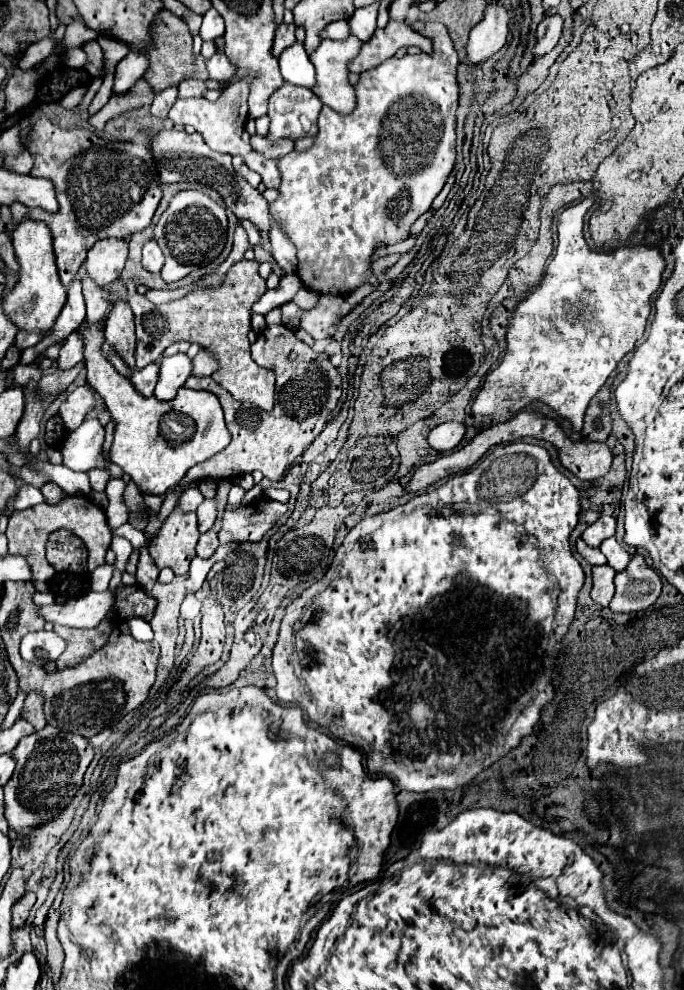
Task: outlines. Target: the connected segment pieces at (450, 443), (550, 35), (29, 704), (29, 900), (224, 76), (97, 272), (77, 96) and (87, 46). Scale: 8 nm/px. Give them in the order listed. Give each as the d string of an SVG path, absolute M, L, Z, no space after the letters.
M445 422L429 432L427 442L437 452L451 452L453 448L457 448L463 434L465 434L465 426L461 422Z
M557 14L545 16L541 20L541 24L537 26L537 44L533 46L533 58L541 58L557 46L561 28L563 28L563 20Z
M27 696L23 702L23 710L21 710L21 718L25 718L29 724L33 724L35 730L45 728L45 716L43 716L43 698L35 700L33 696Z
M27 892L21 900L17 900L13 904L13 928L21 928L25 924L33 904L35 904L35 894L33 892Z
M221 50L213 58L207 60L207 70L209 70L209 78L219 80L219 82L231 80L235 76L235 72L237 72L235 64L231 64L229 58Z
M107 238L95 242L95 246L89 250L85 268L89 278L97 286L107 286L115 282L127 262L127 242L119 238Z
M77 86L77 88L73 88L67 96L61 98L61 106L63 106L63 108L75 108L75 106L81 102L81 98L85 96L85 92L87 92L87 86Z
M97 40L86 42L82 46L87 54L87 62L84 69L89 73L91 78L99 77L103 67L103 52Z

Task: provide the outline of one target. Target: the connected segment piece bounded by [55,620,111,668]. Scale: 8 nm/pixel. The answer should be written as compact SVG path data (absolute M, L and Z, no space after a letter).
M105 620L105 626L99 624L97 628L91 628L91 630L55 626L55 632L67 642L65 652L57 660L57 666L67 668L67 666L75 666L75 664L87 660L93 652L99 650L111 634L111 624Z

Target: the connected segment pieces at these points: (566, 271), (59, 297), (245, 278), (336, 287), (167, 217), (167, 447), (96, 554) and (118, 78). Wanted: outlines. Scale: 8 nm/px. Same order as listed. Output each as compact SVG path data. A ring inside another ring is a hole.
M595 196L581 200L575 206L569 206L559 216L559 246L545 270L541 286L531 292L525 300L517 304L513 316L507 324L507 346L503 358L479 390L473 400L473 416L493 416L497 420L507 420L517 412L525 410L531 402L547 404L557 416L569 420L573 432L581 434L585 410L591 398L605 384L609 374L615 370L619 360L635 348L635 342L645 332L645 322L651 312L651 296L659 290L665 260L657 246L639 242L637 246L623 246L615 252L597 252L593 250L585 236L585 214L595 204Z
M23 218L13 232L13 246L19 260L19 282L3 298L3 310L19 330L49 330L65 304L67 292L61 286L61 280L55 266L53 254L53 236L45 222L35 222Z
M241 260L229 268L223 282L215 288L193 288L187 296L167 302L153 304L145 296L137 294L137 284L129 282L129 306L135 314L137 326L137 368L145 368L151 362L157 362L163 350L179 340L187 340L191 344L199 344L201 350L209 350L215 354L219 368L211 374L211 378L231 392L231 396L239 402L251 402L263 410L273 408L273 388L275 378L273 370L265 370L257 366L249 356L249 340L247 334L251 330L251 306L265 294L265 280L257 274L259 264L255 260Z
M417 22L413 26L413 30L429 30L429 38L433 42L433 52L431 54L421 52L421 54L415 54L415 56L389 58L383 64L379 64L371 70L365 70L359 76L359 82L355 86L355 96L357 96L355 110L347 116L339 116L337 112L329 110L329 106L323 106L323 110L319 114L319 134L317 134L313 146L307 152L291 152L277 162L279 172L281 172L281 186L279 186L277 200L269 204L269 212L271 212L273 222L277 222L281 226L281 230L287 234L287 238L295 244L297 258L299 258L297 274L301 276L305 286L313 292L319 292L319 294L347 294L347 292L355 290L357 286L361 286L369 278L369 266L371 266L371 258L375 254L375 246L379 242L397 244L397 242L409 238L411 224L431 208L431 202L443 190L443 186L445 186L445 182L447 182L447 178L453 170L453 164L455 164L455 110L457 110L457 98L459 98L457 80L455 80L455 70L457 70L457 64L459 64L457 62L457 50L453 46L453 40L449 38L447 28L441 22Z
M181 190L171 198L167 210L159 218L155 232L153 232L153 240L161 246L165 258L167 258L165 266L161 270L163 280L167 284L177 282L177 280L185 278L189 272L193 272L195 268L201 268L201 266L213 262L221 254L221 250L227 242L225 208L215 204L203 192Z
M83 322L75 332L83 340L87 384L105 400L111 416L117 420L111 460L131 476L143 494L163 496L179 484L191 466L229 446L231 434L225 426L221 404L215 394L195 392L189 388L181 388L169 402L157 402L153 396L141 398L141 394L133 390L133 384L109 362L107 352L103 350L103 326L105 322Z
M69 496L67 500L63 500L57 506L37 504L23 512L15 512L11 516L7 532L5 532L9 538L9 554L25 556L31 566L33 578L41 580L41 582L49 582L55 576L55 570L51 568L51 564L45 558L45 544L47 544L49 534L59 528L67 528L67 530L75 532L85 542L85 546L89 550L89 570L95 570L97 566L105 564L105 552L111 542L111 530L107 526L103 510L97 508L87 496Z
M129 52L119 64L115 72L115 90L117 92L127 92L135 86L139 78L143 78L145 70L149 68L149 60L145 54L135 54Z

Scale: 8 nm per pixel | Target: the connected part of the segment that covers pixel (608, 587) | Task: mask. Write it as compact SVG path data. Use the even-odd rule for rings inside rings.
M593 566L593 590L591 590L591 598L599 604L599 606L609 606L615 586L613 586L613 578L615 578L615 570L605 566Z

